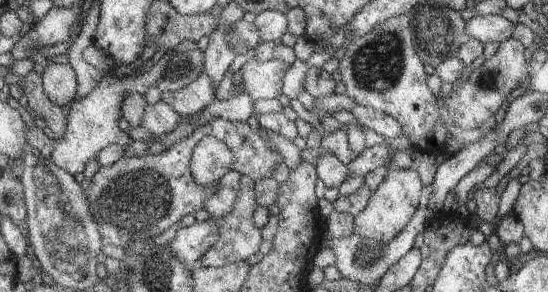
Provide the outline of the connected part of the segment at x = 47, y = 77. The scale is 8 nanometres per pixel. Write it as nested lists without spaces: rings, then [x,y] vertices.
[[[50,62],[44,66],[41,78],[44,94],[50,102],[65,109],[73,103],[77,95],[77,76],[72,65]]]

